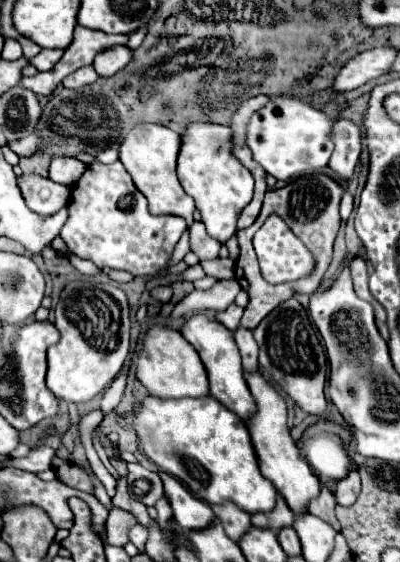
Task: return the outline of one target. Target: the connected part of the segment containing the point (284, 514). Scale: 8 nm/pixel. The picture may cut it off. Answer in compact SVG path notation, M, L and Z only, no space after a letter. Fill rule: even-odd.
M281 496L277 498L277 506L275 506L275 510L271 514L255 514L255 516L251 516L253 526L271 528L275 532L291 526L293 520L295 520L295 514L289 510L289 506L285 504L285 500Z

